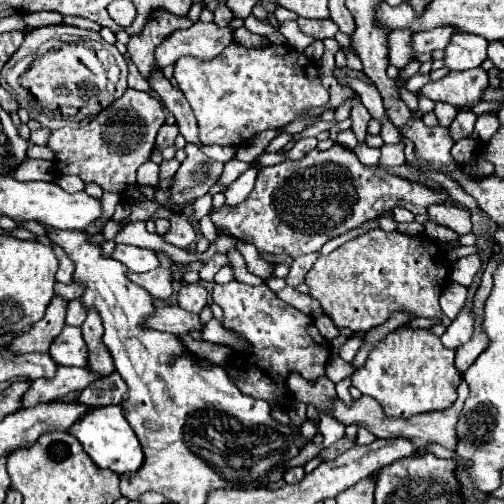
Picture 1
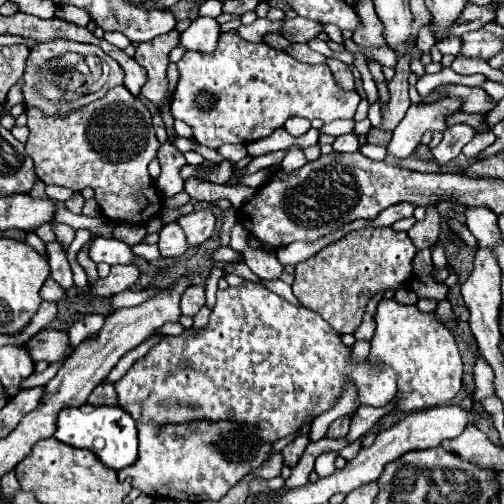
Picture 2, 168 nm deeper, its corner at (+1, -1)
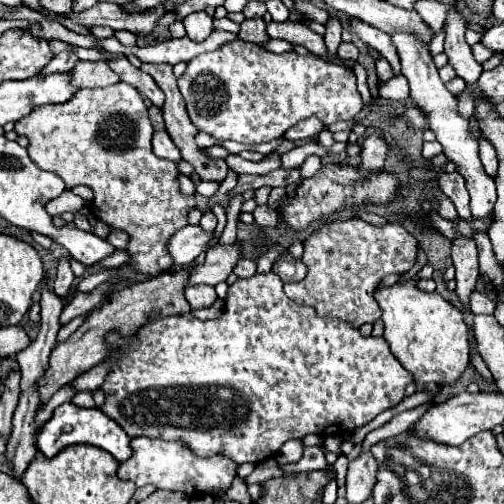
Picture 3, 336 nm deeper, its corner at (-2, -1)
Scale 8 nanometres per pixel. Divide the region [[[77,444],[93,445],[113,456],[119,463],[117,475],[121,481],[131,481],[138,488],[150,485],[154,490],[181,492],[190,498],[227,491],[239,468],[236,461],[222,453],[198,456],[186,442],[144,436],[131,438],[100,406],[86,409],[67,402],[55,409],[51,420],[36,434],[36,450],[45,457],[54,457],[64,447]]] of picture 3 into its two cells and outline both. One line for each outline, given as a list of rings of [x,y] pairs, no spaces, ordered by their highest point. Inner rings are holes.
[[[67,402],[55,409],[51,420],[47,421],[47,424],[43,425],[36,434],[36,450],[43,453],[45,457],[54,457],[64,447],[77,444],[93,445],[109,453],[120,464],[133,455],[131,440],[132,438],[125,433],[121,425],[111,419],[100,406],[86,409],[74,405],[73,402]]]
[[[140,436],[132,438],[131,447],[133,455],[119,464],[117,475],[121,481],[131,481],[138,488],[150,485],[154,490],[181,492],[190,498],[214,496],[214,493],[225,492],[231,487],[239,468],[236,461],[222,453],[198,456],[182,441]]]

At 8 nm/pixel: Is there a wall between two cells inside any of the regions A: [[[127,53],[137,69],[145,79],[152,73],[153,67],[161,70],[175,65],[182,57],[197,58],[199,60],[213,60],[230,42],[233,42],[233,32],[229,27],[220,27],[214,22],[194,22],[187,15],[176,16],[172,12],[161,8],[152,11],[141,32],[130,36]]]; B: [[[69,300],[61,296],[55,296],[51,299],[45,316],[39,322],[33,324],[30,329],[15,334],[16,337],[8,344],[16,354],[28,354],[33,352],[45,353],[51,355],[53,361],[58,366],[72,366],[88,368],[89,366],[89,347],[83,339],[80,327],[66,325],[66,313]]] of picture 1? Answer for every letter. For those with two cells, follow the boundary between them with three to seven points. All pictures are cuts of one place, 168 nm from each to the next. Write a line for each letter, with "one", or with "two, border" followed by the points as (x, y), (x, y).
A: two, border (193, 24), (186, 28), (177, 28), (156, 46), (153, 52), (156, 66)
B: two, border (66, 325), (52, 340), (48, 351)

